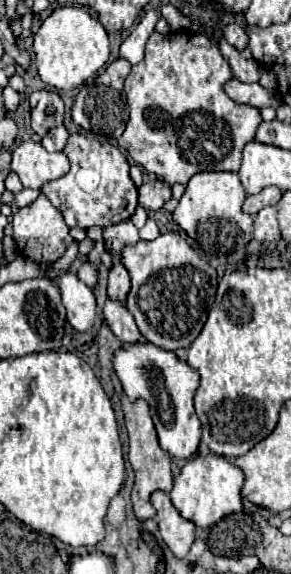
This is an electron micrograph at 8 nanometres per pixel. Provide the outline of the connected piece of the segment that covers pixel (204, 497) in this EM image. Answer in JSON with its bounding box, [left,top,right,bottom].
[170,453,244,527]

